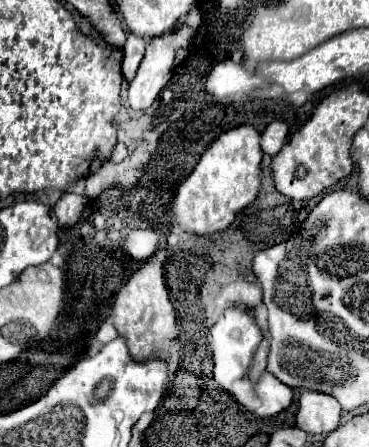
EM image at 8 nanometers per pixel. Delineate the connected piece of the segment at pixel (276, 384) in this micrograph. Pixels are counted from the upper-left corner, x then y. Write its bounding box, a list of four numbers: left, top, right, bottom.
[256,372,292,418]

